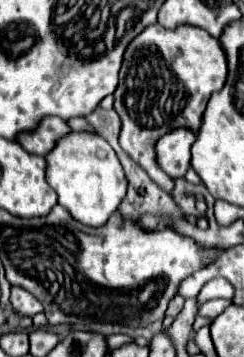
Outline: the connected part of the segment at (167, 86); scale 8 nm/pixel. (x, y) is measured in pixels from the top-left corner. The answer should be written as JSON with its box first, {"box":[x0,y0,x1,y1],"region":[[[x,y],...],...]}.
{"box":[114,24,226,190],"region":[[[152,24],[126,48],[120,68],[120,84],[114,92],[114,110],[122,120],[120,146],[160,188],[172,190],[174,180],[158,168],[154,160],[154,144],[176,128],[198,132],[206,104],[212,92],[224,86],[226,72],[226,52],[220,40],[196,26],[168,30],[160,24]]]}

